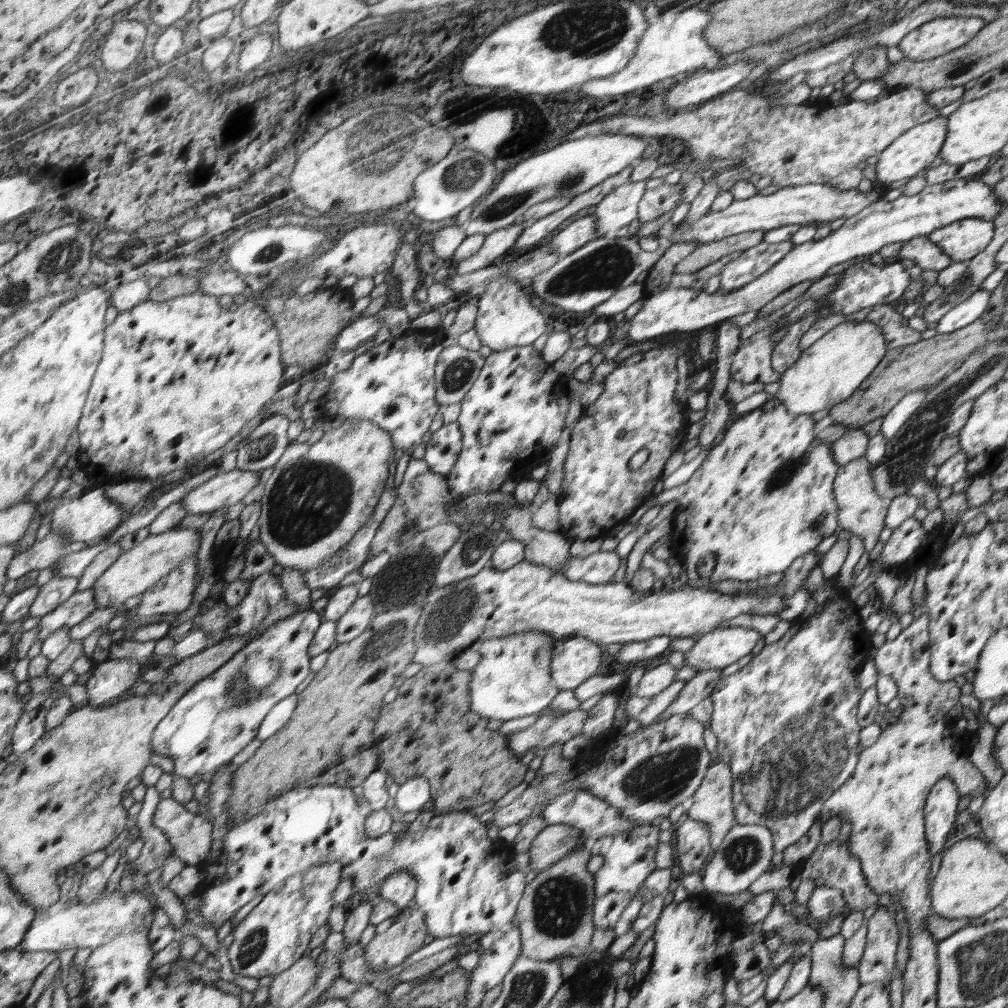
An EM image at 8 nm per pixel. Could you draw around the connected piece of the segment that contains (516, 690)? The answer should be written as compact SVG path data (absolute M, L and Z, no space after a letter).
M529 630L529 632L517 632L510 636L499 636L484 640L478 645L481 654L480 662L470 671L473 674L469 683L472 698L470 699L470 712L482 717L494 720L512 720L538 712L548 708L554 697L559 692L557 685L552 682L552 652L558 639L549 632Z

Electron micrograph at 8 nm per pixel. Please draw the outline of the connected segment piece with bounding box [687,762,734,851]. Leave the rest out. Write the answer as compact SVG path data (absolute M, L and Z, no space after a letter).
M722 762L714 764L691 800L689 818L709 824L711 850L718 850L722 839L734 826L730 766Z

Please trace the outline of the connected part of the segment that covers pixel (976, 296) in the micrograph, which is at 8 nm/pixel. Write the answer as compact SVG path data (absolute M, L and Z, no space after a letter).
M980 289L974 292L964 302L948 310L938 321L938 326L935 328L937 334L949 333L971 325L986 311L989 299L990 293L987 290Z

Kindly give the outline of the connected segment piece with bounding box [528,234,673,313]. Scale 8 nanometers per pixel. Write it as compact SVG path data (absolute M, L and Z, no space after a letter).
M607 234L584 244L570 256L558 260L550 270L538 274L528 287L546 304L576 313L590 311L607 301L619 289L636 283L643 271L649 271L658 260L661 260L666 250L673 245L672 236L657 239L659 248L650 253L640 248L636 238Z

